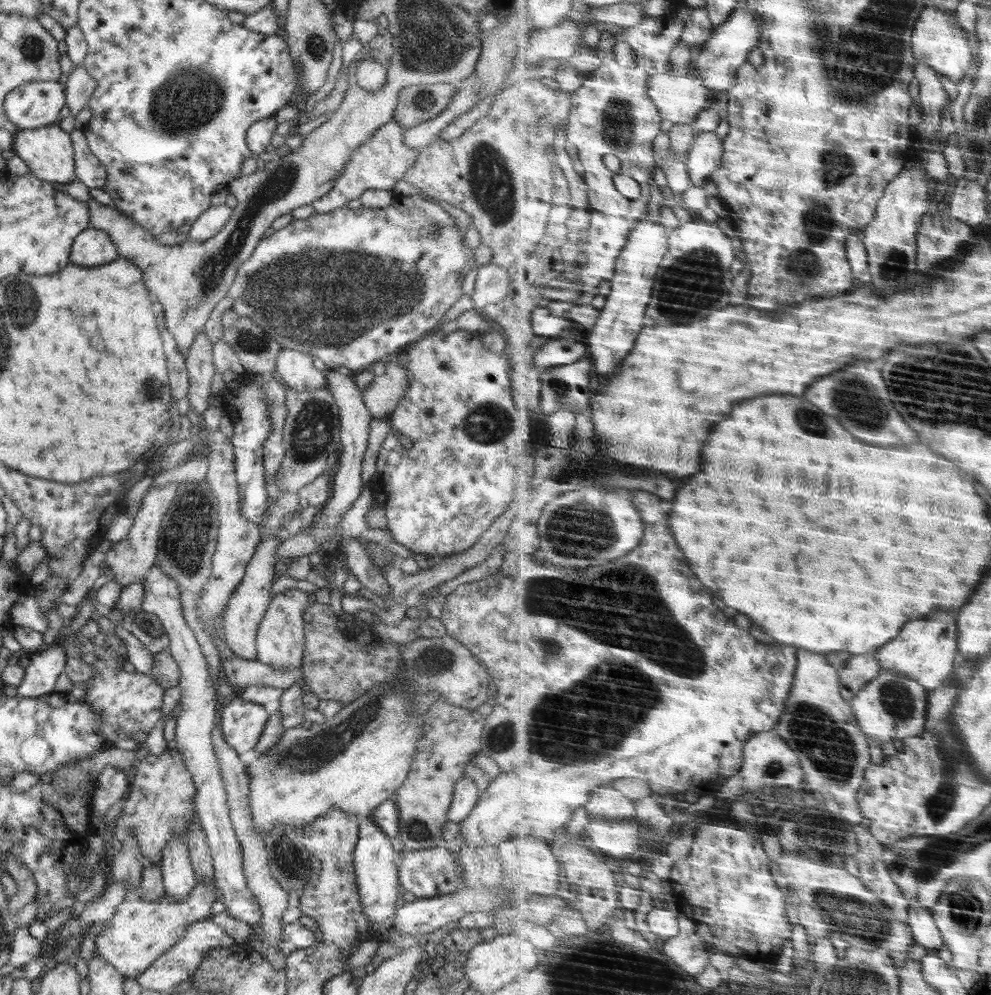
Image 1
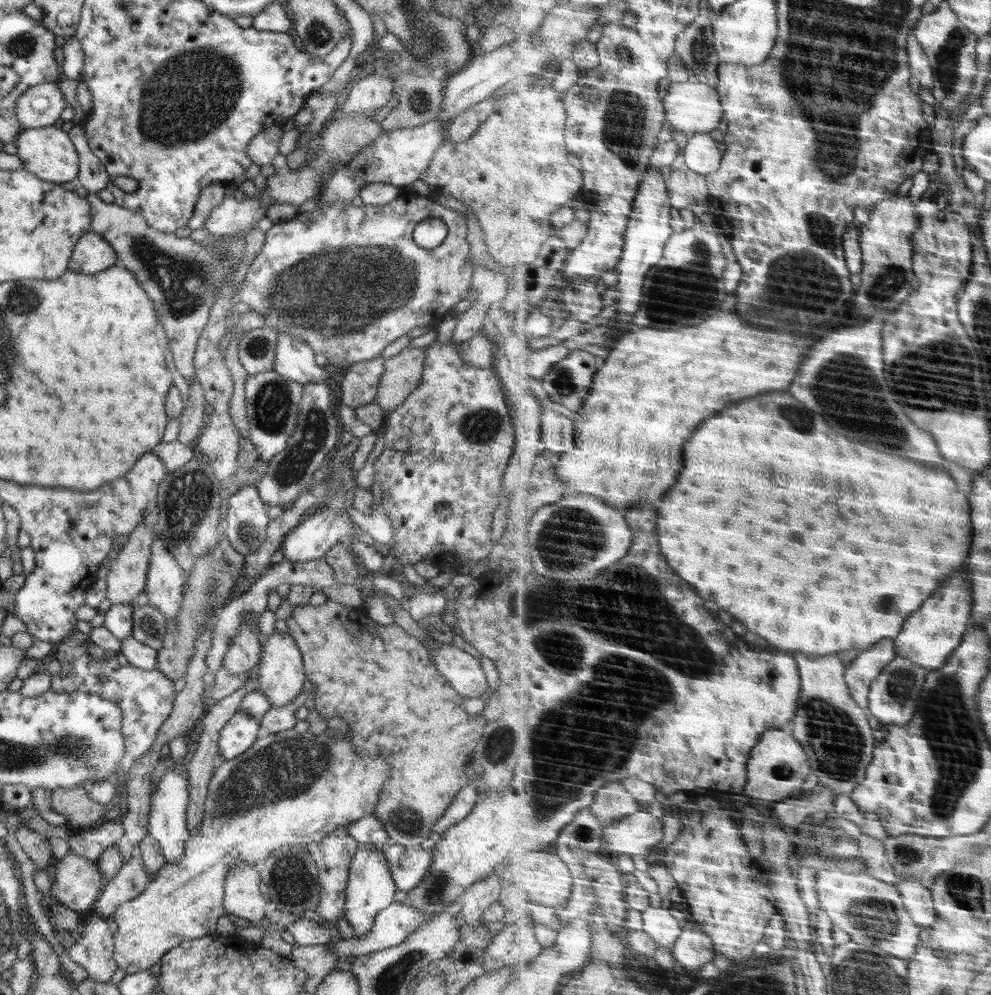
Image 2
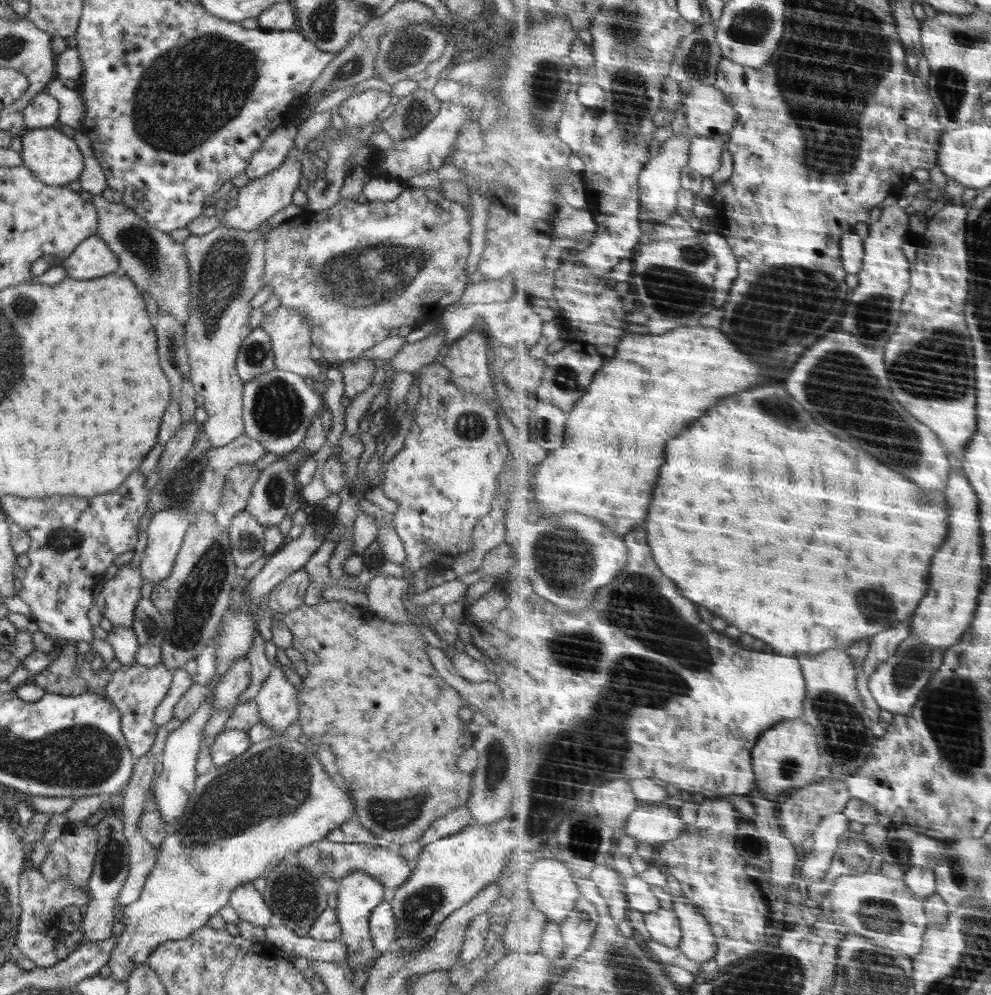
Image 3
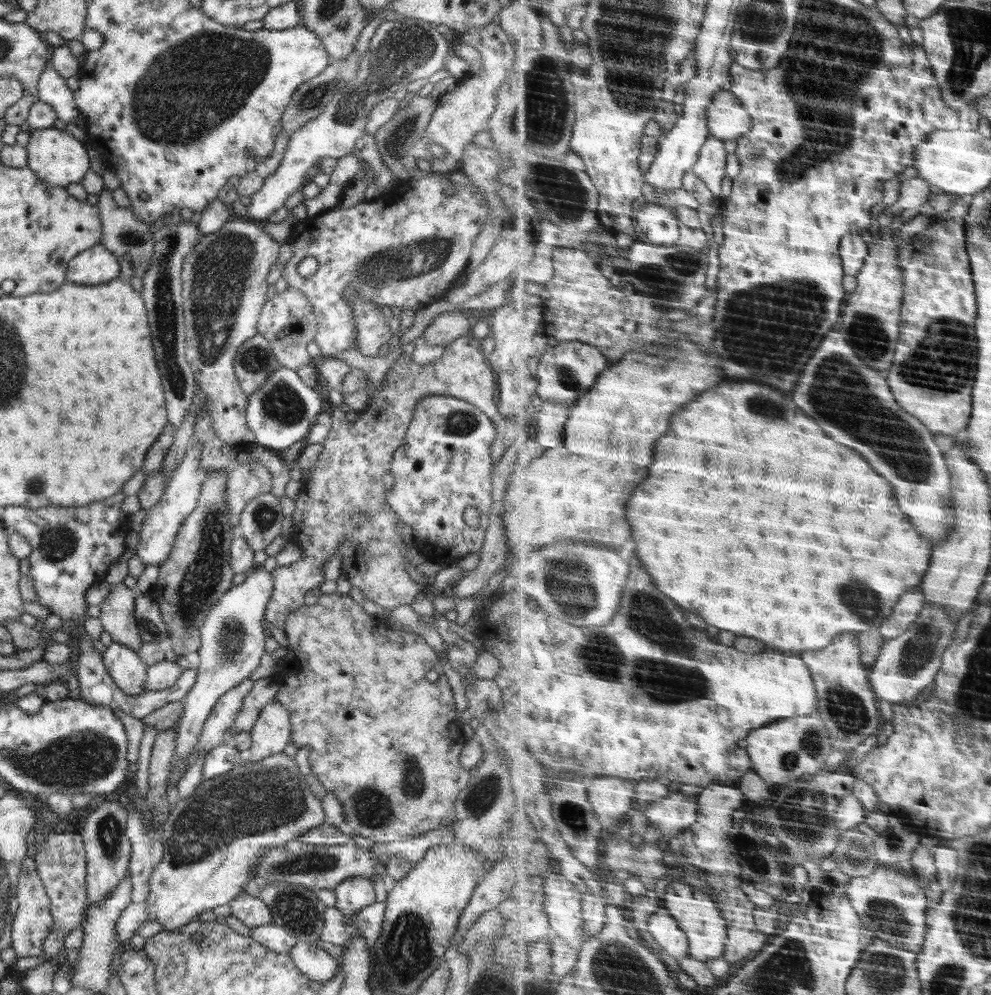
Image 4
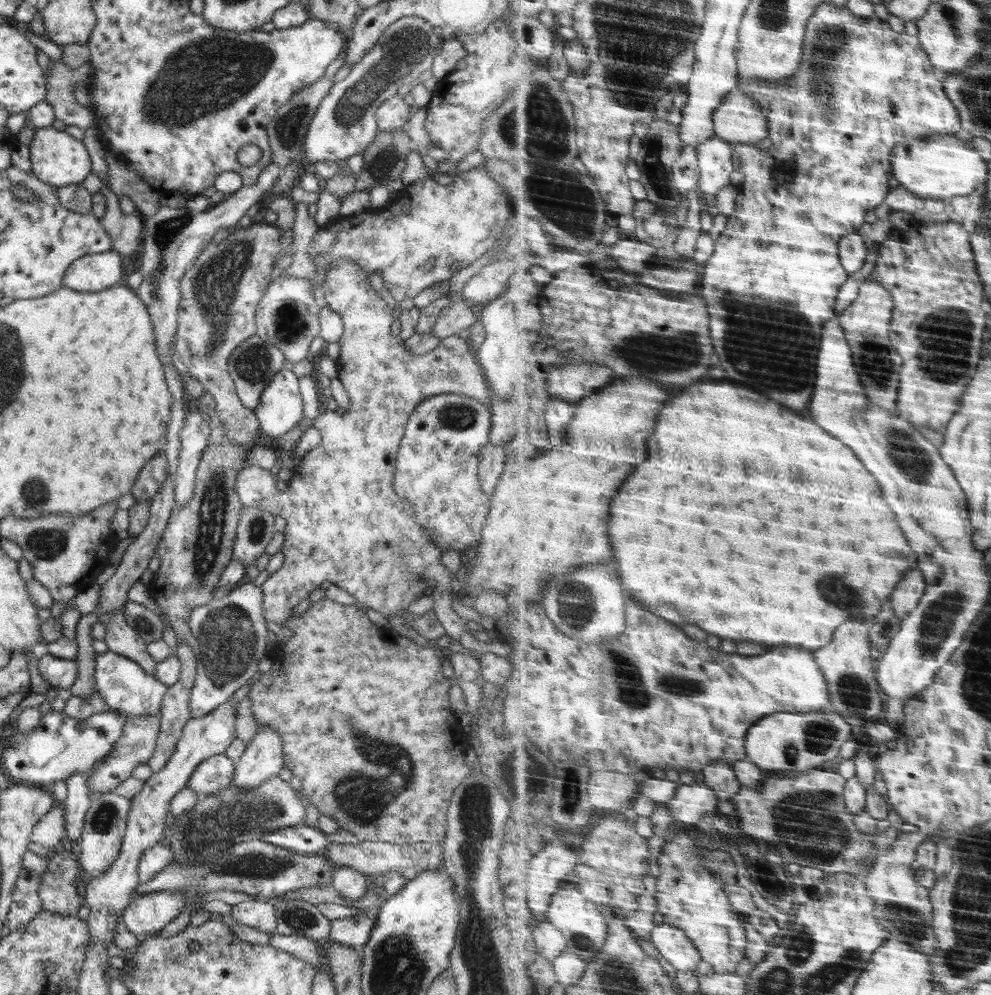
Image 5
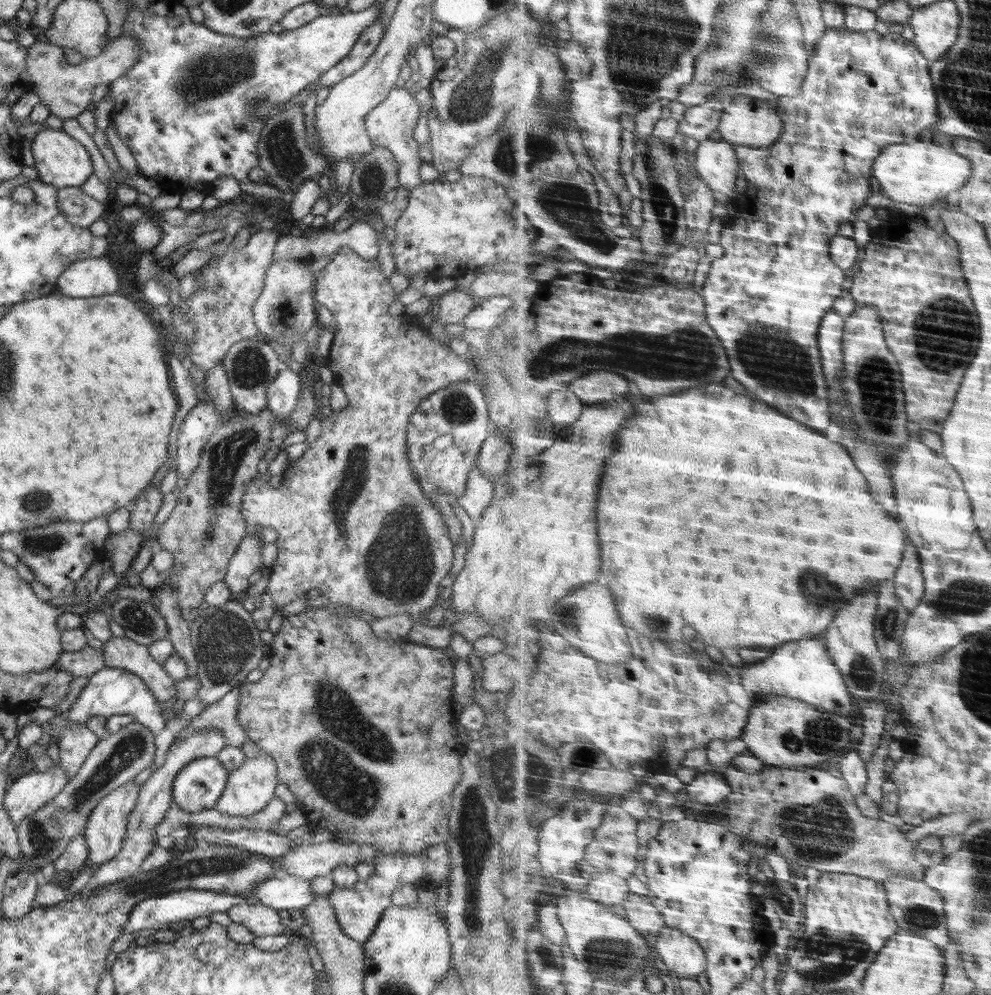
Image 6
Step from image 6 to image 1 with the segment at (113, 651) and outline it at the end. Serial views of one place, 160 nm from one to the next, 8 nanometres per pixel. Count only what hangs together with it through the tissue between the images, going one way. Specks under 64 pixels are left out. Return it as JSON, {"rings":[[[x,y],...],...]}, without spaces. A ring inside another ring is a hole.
{"rings":[[[169,483],[164,487],[150,487],[144,498],[142,505],[136,515],[133,525],[122,541],[113,543],[106,557],[106,566],[114,573],[114,579],[122,587],[128,586],[131,582],[143,580],[151,566],[155,564],[157,557],[157,542],[161,533],[161,527],[166,521],[166,516],[170,505],[177,495],[177,486],[180,483]]]}

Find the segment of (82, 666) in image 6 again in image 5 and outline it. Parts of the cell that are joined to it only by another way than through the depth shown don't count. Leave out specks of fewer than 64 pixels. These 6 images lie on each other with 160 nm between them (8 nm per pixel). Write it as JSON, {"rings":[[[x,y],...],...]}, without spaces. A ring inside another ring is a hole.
{"rings":[[[49,653],[38,661],[38,670],[43,678],[52,686],[68,691],[77,678],[77,661],[60,659]]]}

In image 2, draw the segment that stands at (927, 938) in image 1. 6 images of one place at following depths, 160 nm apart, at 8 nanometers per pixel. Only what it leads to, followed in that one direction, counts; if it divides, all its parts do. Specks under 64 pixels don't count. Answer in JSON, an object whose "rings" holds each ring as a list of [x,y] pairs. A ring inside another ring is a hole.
{"rings":[[[904,880],[898,886],[902,890],[906,908],[910,910],[913,919],[921,924],[924,930],[931,927],[939,917],[934,902],[933,890],[930,890],[923,882]]]}

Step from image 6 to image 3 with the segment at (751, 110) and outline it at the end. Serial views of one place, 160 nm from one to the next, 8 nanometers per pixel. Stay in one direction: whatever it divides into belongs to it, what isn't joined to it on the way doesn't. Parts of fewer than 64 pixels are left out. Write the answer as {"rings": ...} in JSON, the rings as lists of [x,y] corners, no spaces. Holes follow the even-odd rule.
{"rings":[[[695,84],[684,99],[686,120],[693,135],[721,139],[730,135],[741,116],[730,97],[718,87]]]}

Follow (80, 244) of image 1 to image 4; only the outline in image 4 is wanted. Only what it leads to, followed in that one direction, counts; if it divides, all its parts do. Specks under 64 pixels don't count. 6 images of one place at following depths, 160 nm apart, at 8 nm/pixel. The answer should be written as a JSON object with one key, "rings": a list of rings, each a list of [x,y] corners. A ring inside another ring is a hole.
{"rings":[[[101,243],[74,256],[68,263],[65,278],[78,285],[98,285],[116,279],[120,266],[113,252]]]}

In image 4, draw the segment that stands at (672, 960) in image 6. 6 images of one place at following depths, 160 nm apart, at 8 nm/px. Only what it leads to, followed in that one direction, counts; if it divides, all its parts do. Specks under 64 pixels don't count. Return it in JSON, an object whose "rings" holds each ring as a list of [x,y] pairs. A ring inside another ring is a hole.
{"rings":[[[662,908],[651,915],[648,930],[664,950],[674,958],[691,956],[691,944],[687,932],[681,927],[679,920],[670,914],[670,910]]]}

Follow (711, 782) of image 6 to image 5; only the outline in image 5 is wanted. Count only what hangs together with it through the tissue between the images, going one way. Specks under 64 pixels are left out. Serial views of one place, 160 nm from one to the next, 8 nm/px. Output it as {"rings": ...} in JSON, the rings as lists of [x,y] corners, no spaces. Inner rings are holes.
{"rings":[[[708,783],[681,784],[676,796],[668,802],[677,821],[695,825],[704,816],[718,811],[719,799],[716,789]]]}

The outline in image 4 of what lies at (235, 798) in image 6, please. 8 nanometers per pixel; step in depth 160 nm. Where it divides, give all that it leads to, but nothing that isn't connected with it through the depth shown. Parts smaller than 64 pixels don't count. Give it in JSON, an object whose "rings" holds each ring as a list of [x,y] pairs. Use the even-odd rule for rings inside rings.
{"rings":[[[273,698],[259,714],[250,731],[252,746],[244,761],[258,762],[284,751],[291,741],[291,724],[287,708]]]}

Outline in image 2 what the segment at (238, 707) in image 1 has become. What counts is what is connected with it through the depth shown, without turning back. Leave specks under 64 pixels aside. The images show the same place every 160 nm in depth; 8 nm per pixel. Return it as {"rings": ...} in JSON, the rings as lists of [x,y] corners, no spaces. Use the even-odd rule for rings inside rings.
{"rings":[[[239,709],[219,734],[218,749],[225,761],[237,758],[249,750],[257,740],[259,720]]]}

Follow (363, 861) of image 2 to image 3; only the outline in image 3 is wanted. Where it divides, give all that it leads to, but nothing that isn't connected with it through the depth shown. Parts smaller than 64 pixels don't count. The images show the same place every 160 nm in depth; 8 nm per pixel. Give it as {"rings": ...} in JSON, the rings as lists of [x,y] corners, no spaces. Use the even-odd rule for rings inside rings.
{"rings":[[[366,872],[349,873],[338,882],[340,886],[336,891],[338,897],[335,908],[341,926],[341,935],[338,941],[346,947],[346,959],[353,964],[353,972],[362,975],[363,970],[380,954],[370,939],[368,917],[372,910],[384,901],[385,887],[378,882],[378,879],[368,876]]]}

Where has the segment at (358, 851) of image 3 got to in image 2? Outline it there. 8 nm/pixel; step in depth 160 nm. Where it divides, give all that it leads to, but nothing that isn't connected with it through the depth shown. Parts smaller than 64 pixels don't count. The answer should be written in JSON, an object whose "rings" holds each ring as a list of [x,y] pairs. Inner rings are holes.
{"rings":[[[386,844],[381,845],[381,848],[398,891],[404,892],[410,892],[420,882],[434,856],[431,849],[420,846],[408,848],[399,844]]]}

